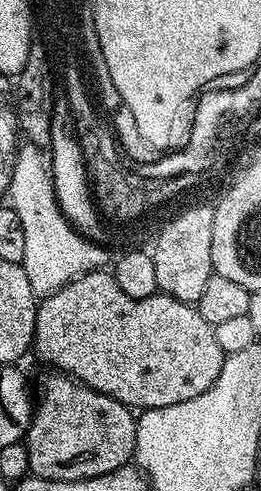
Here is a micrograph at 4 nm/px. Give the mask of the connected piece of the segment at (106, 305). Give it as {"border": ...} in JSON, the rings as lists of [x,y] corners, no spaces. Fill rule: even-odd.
{"border":[[[107,269],[90,271],[81,277],[77,277],[71,283],[66,283],[61,289],[57,289],[53,294],[46,296],[36,306],[33,351],[34,354],[39,354],[51,366],[48,368],[64,375],[70,375],[71,378],[87,387],[91,387],[97,393],[105,393],[132,409],[168,407],[169,405],[177,405],[181,401],[193,401],[193,397],[201,397],[201,393],[205,393],[205,389],[213,386],[217,381],[217,377],[223,374],[223,361],[225,358],[221,345],[217,345],[214,327],[211,326],[209,321],[205,321],[205,317],[201,317],[198,306],[182,303],[174,299],[172,295],[162,293],[141,297],[140,299],[128,297],[127,294],[121,293],[121,285],[117,285],[114,274]]]}

